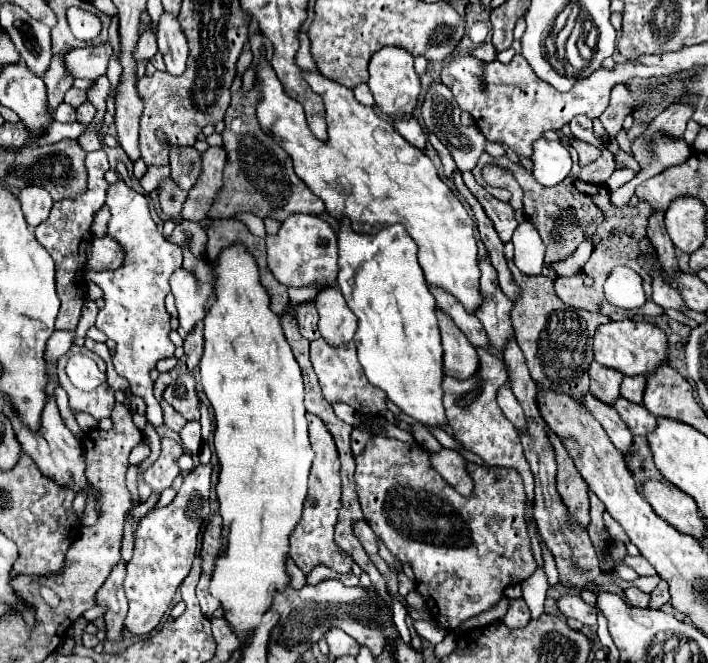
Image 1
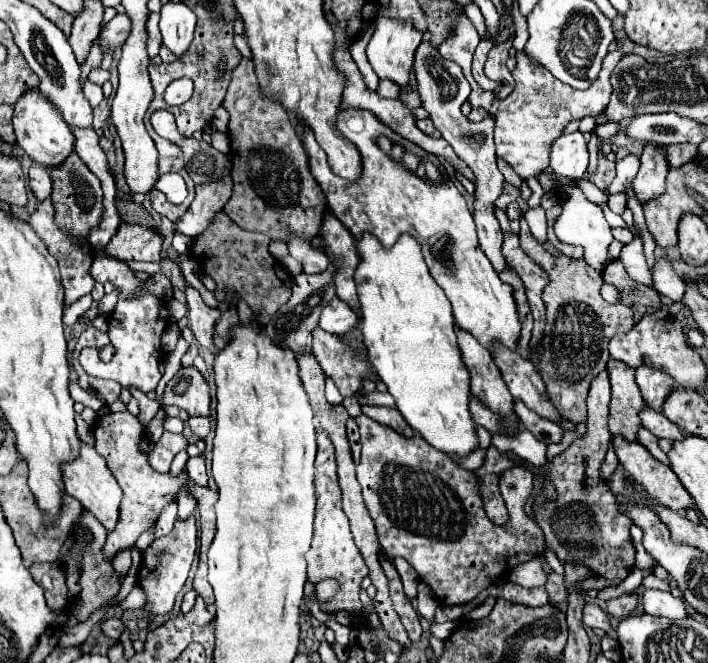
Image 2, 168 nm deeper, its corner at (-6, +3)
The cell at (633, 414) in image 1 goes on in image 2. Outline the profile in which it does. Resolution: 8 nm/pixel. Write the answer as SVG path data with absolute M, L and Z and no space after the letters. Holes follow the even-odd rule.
M645 408L641 414L641 420L643 420L643 426L653 432L657 438L669 438L669 440L685 440L685 432L679 430L675 424L671 424L671 420L667 420L663 414L651 410L651 408Z

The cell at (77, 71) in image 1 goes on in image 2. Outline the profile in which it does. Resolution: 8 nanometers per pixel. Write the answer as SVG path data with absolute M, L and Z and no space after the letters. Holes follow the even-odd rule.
M117 14L101 32L99 42L101 42L101 50L113 48L119 50L123 46L123 42L127 40L127 36L131 34L131 18L127 14Z

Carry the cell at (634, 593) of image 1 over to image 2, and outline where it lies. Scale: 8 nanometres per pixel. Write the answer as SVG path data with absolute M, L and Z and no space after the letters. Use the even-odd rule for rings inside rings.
M645 590L641 596L643 610L651 616L665 616L671 620L687 618L687 606L683 600L673 598L671 592L659 592L659 590Z

